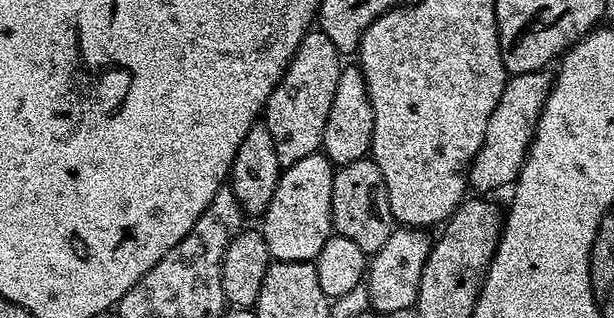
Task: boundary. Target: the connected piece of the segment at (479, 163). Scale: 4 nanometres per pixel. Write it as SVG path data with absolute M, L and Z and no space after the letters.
M548 71L524 72L518 76L510 75L505 81L505 89L487 122L487 134L481 148L475 154L467 169L467 184L470 189L478 188L478 193L493 194L496 188L508 189L516 181L525 157L529 154L529 143L533 141L533 131L545 105L551 87Z

